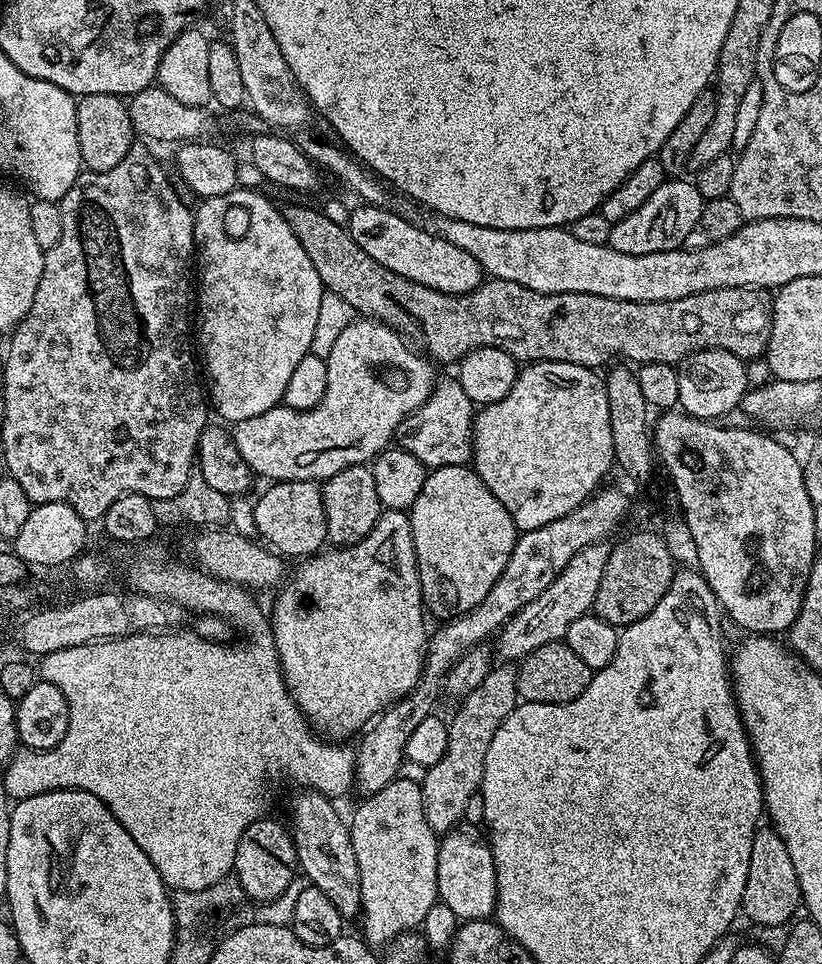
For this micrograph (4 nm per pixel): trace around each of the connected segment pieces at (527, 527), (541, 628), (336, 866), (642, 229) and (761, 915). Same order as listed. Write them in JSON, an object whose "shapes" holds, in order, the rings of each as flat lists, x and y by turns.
{"shapes":[[[537,360,529,363,517,371,516,381,510,394,506,394,506,398,502,398,496,404,483,405,475,413,472,422,471,467,478,474,478,478,482,478,482,482,486,482,490,494,494,494,494,498,498,498,498,502,502,502,502,506,506,506,506,510,512,516,512,520,520,532,529,532,538,526,546,526,546,522,554,522,573,512,579,504,583,504,601,487,600,479,608,471,613,471,615,458,614,434,610,432,610,403,607,401,607,386,599,371,586,366,574,366,570,362,554,362,553,360]],[[604,542,586,546,586,550,578,550,578,554,574,554,574,558,570,558,570,562,566,562,566,570,562,570,562,574,558,574,558,578,554,578,554,582,550,582,550,586,546,586,546,590,542,590,542,594,538,594,538,598,534,598,534,602,527,604,523,610,504,623,504,627,498,633,498,639,500,639,499,659,501,656,504,659,501,661,519,662,534,650,538,650,538,646,546,646,555,640,563,641,566,630,570,630,573,622,592,612,592,604,596,600,598,586,602,583,602,570,606,570,609,551,609,545]],[[311,790,297,791,292,800,292,824,290,831,296,847,296,863,299,871,308,875,307,883,322,890,345,921,361,915,360,879,358,878,358,858,354,858,354,846,349,825,336,813,336,808,329,797]],[[668,178,634,214,626,214,618,223,612,225,608,235,608,247,622,254,658,254,681,247,684,239,699,229,705,198,696,189,691,179]],[[771,826,757,828,750,846,750,870,746,874,743,915,748,915,756,926,778,926,789,923,797,915,796,907,799,909,801,904,798,874,794,874,794,862,790,862,786,842,782,842]]]}

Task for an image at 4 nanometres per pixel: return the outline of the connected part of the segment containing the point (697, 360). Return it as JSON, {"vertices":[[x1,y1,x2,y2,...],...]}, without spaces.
{"vertices":[[707,348,701,352,692,353,681,360,676,368,679,407,689,416,713,422,724,418,720,416,726,415,727,412,736,412,740,407,740,400,750,389,748,372,744,368,747,368,745,361,717,348]]}

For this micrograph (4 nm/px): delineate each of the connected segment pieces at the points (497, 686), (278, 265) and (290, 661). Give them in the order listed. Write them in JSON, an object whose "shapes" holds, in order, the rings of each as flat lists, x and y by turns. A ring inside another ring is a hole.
{"shapes":[[[493,666,490,674,482,678,478,690,470,690,470,694,459,701,457,708,460,709,453,714,452,720,447,721,446,754,442,754,438,762,434,762,419,785,422,790,422,810,426,810,426,822,430,822,436,833,449,832,463,821,467,799,479,793,490,741,498,726,502,726,502,722,506,722,506,718,516,709,517,703,516,668,512,666]],[[237,188,226,195,214,195,205,197,200,206,193,213,195,222,196,256,198,259,198,283,196,286,196,315,198,314,198,334,196,333,196,346,200,355,202,374,206,385,206,394,211,409,221,417,221,421,228,424,235,424,238,421,245,421,248,418,257,417,266,410,277,407,282,401,286,390,286,384,294,372,295,366,304,356,309,355,314,338,315,323,318,322,318,311,321,305,321,298,325,289,318,276,318,270,310,261,302,244,296,238,293,228,285,219,283,211,276,208,266,197]],[[381,511,374,530,370,530,370,534,366,534,366,538,362,538,362,542,347,546,329,547,327,550,317,552,314,556,303,557,297,564,300,565,293,572,291,569,290,575,279,585,278,591,275,593,275,595,277,594,276,601,272,604,272,612,270,608,272,641,280,659,280,669,284,675,288,693,299,706,300,713,307,718,309,724,321,737,332,742,344,742,349,739,347,736,352,736,357,731,356,736,361,729,372,724,385,708,415,690,417,684,420,683,420,676,424,672,424,655,428,649,430,628,424,625,426,609,424,600,420,597,420,579,418,578,418,566,414,554,411,515,408,512]]]}

